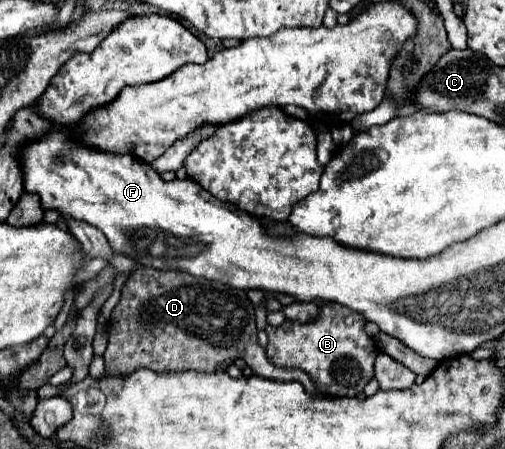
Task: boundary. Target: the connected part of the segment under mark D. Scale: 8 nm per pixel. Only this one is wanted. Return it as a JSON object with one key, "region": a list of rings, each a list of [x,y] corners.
{"region":[[[138,267],[122,287],[122,297],[112,311],[108,323],[108,349],[104,351],[106,373],[128,375],[138,367],[146,367],[158,373],[172,371],[202,371],[214,373],[216,367],[230,359],[244,359],[246,365],[260,377],[272,381],[300,381],[308,393],[320,395],[314,381],[300,369],[276,367],[268,361],[264,347],[258,343],[258,329],[254,323],[254,305],[246,291],[228,287],[218,281],[198,279],[182,271],[158,271],[152,267]]]}

